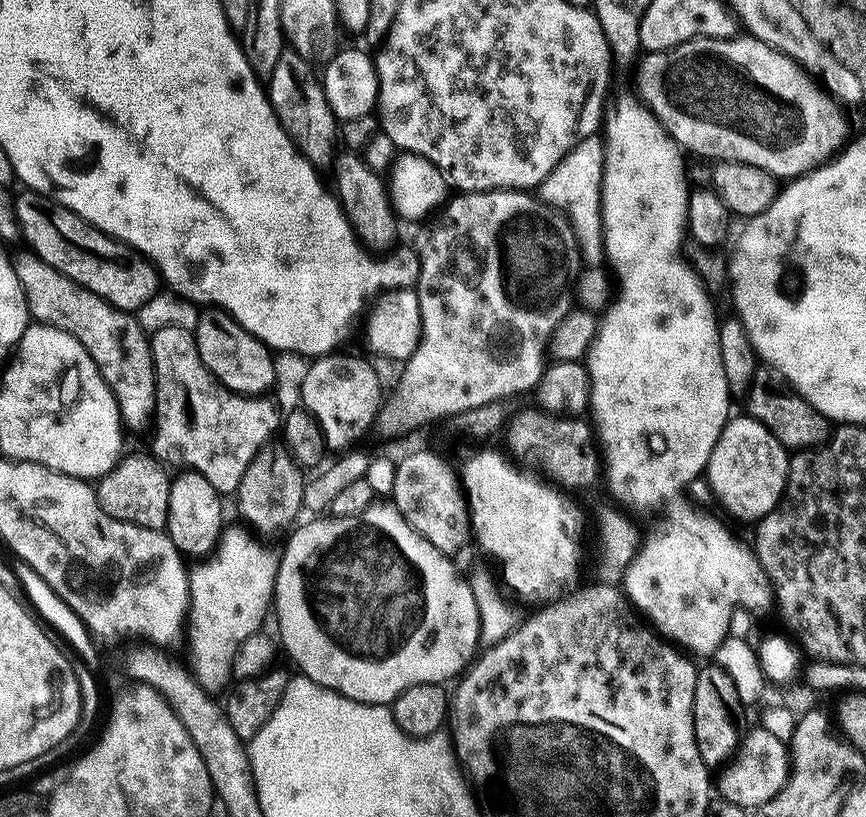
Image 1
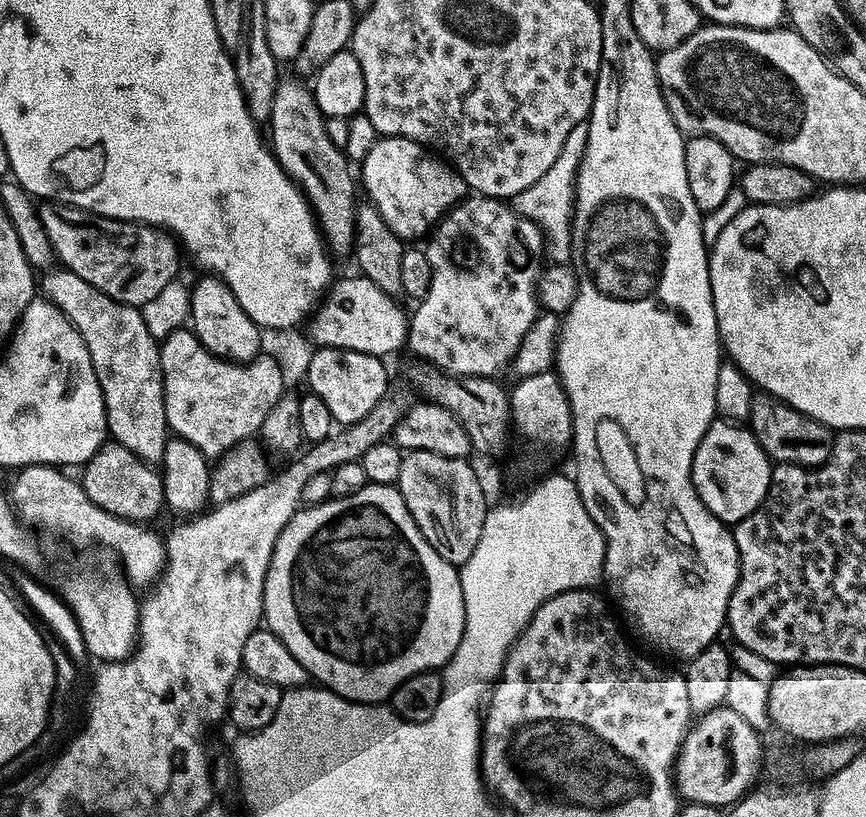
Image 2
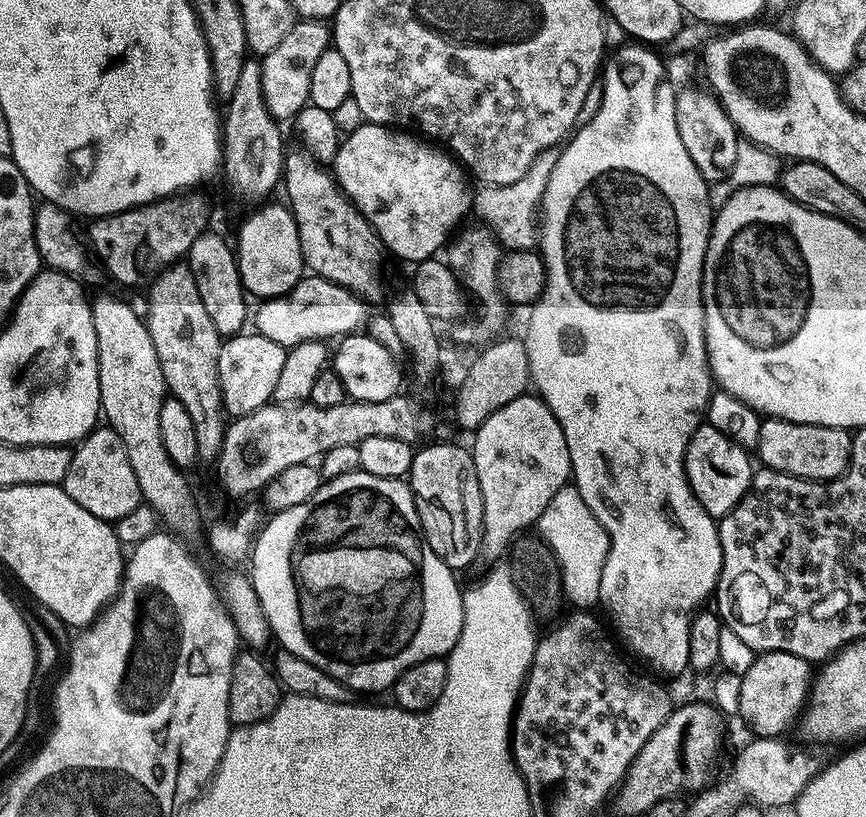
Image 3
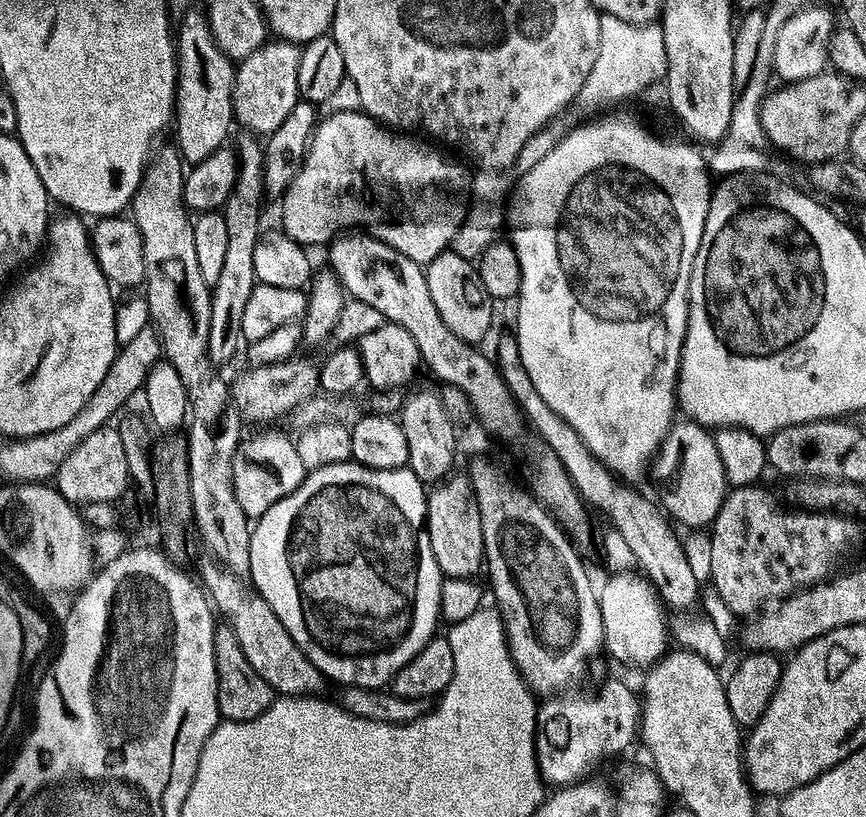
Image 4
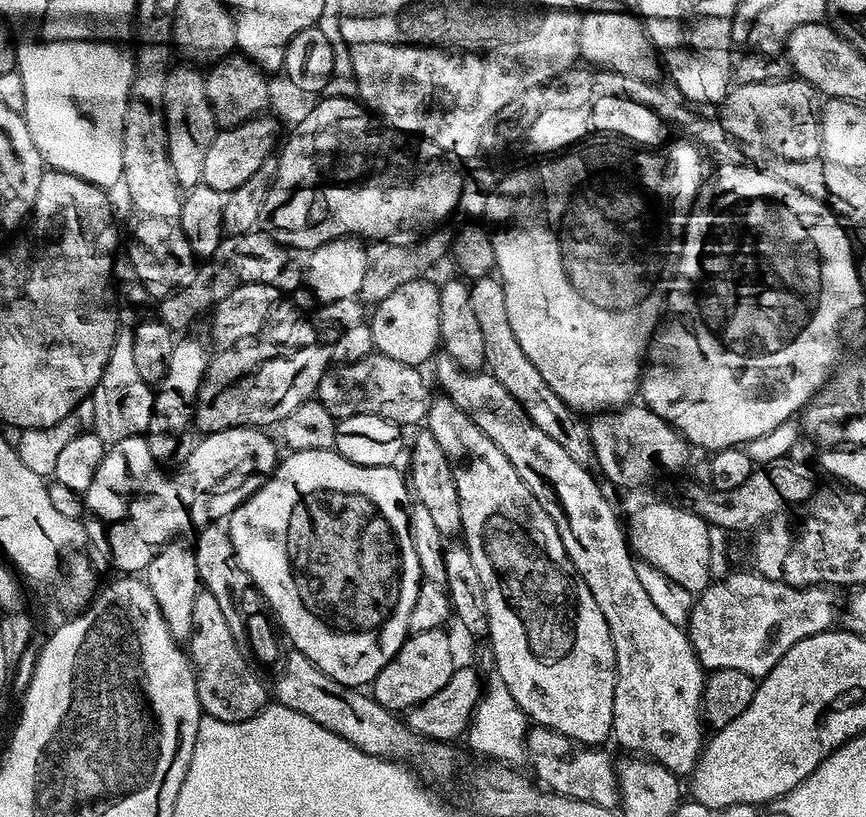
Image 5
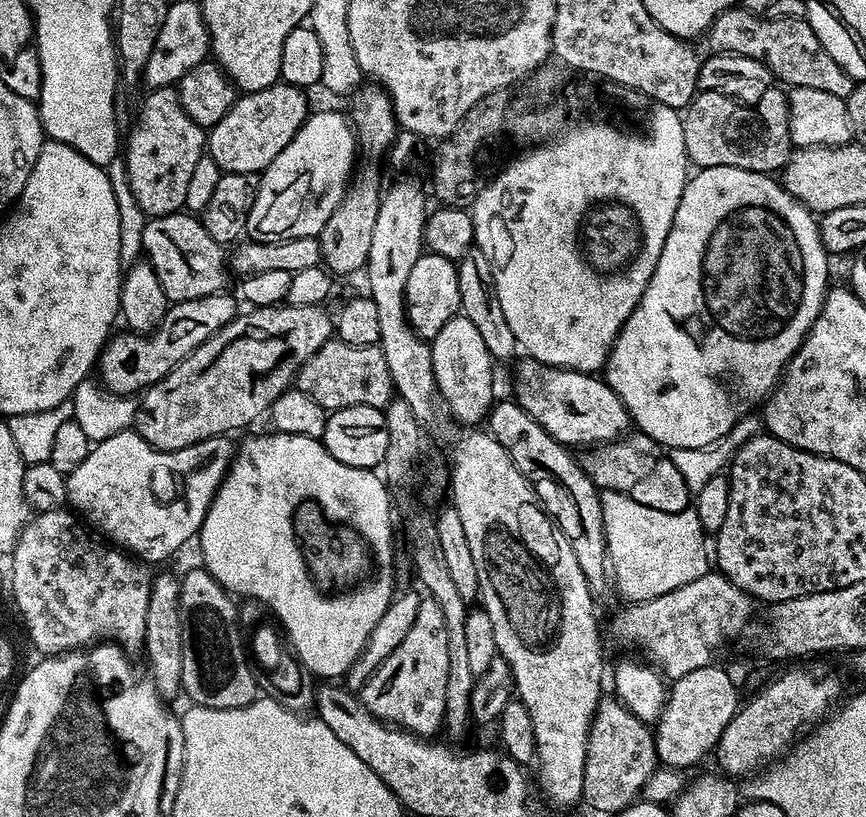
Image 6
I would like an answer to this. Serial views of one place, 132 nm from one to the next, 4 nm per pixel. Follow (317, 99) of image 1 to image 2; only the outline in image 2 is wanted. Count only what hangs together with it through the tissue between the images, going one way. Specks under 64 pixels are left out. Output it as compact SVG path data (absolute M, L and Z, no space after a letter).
M284 79L277 83L270 117L270 147L276 161L307 196L325 245L333 253L351 253L356 243L356 188L352 185L352 172L348 169L350 161L342 149L330 142L330 134L326 134L324 125L325 119L309 85L307 88L296 80Z

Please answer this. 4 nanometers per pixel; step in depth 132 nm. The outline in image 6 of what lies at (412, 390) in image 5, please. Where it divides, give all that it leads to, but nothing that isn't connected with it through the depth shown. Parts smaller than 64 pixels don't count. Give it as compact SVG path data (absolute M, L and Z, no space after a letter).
M335 338L323 344L306 361L294 384L329 412L354 405L370 405L382 410L394 396L386 358L379 345L356 347Z

